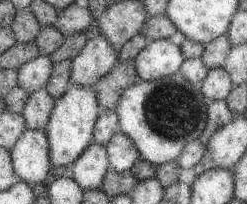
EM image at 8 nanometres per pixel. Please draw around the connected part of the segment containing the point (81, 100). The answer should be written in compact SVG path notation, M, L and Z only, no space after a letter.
M101 34L91 37L79 53L70 59L69 84L54 100L53 109L44 129L48 143L48 158L52 168L72 163L90 144L92 129L100 109L94 91L89 87L95 80L103 77L117 61L117 52L108 45Z

